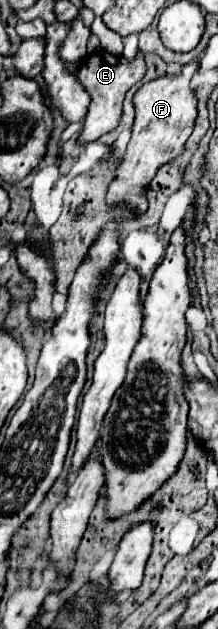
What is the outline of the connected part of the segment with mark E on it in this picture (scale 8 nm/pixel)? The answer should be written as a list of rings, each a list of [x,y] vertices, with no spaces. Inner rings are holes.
[[[97,50],[81,62],[77,76],[81,78],[83,86],[89,90],[91,104],[89,104],[89,112],[85,118],[85,126],[79,134],[79,142],[97,140],[103,134],[107,134],[119,126],[121,116],[123,116],[123,98],[131,86],[135,86],[137,82],[143,80],[145,72],[147,72],[147,64],[145,64],[141,50],[137,52],[137,56],[133,60],[125,58],[123,54],[119,56],[119,54],[111,54],[107,50]]]

